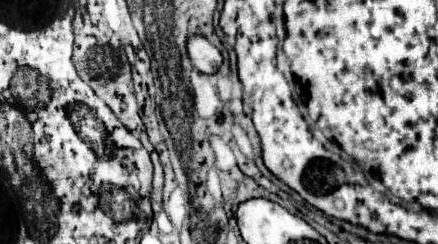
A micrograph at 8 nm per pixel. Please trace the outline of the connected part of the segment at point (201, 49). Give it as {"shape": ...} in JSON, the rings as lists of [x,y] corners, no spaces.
{"shape":[[[194,35],[188,39],[188,55],[192,65],[206,75],[216,73],[222,67],[222,53],[206,39],[200,35]]]}

